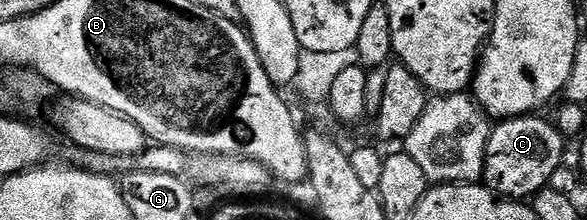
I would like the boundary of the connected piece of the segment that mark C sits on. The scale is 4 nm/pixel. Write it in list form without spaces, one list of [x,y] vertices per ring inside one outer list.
[[[538,114],[519,115],[516,119],[505,119],[496,122],[488,137],[487,152],[484,157],[484,171],[482,182],[489,190],[494,191],[496,196],[507,201],[527,201],[534,197],[538,191],[543,190],[552,182],[551,178],[559,171],[563,163],[563,143],[565,136],[559,132],[550,118],[539,119]]]

